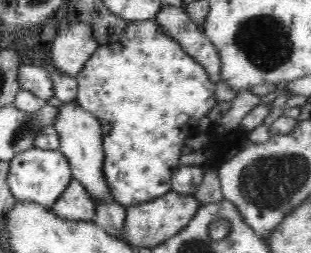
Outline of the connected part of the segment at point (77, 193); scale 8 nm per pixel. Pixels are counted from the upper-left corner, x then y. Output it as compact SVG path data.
M74 178L53 204L52 209L58 217L67 221L88 222L92 221L96 214L96 204L86 191L86 187Z

